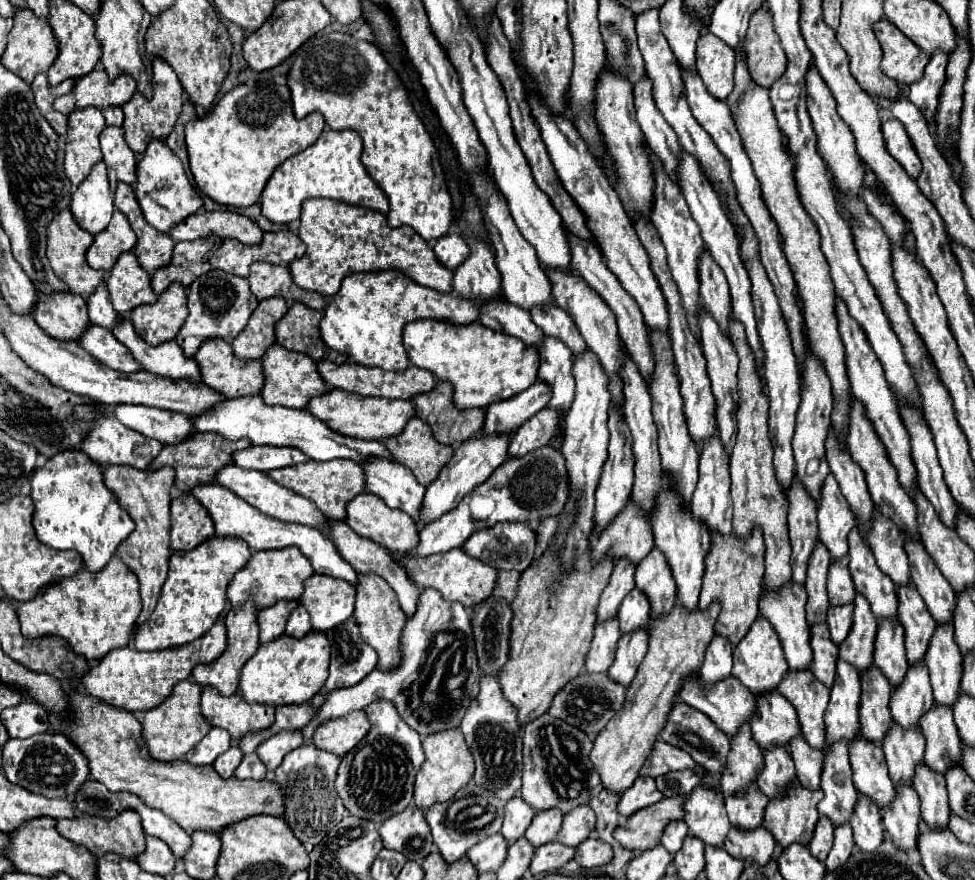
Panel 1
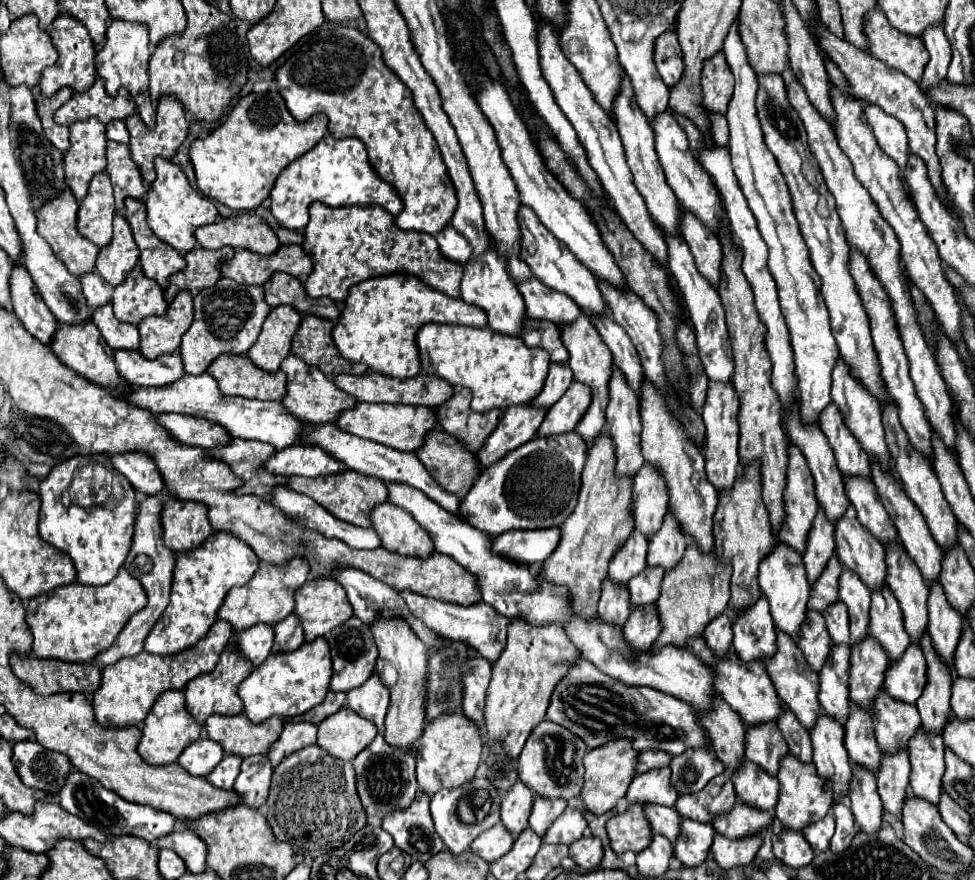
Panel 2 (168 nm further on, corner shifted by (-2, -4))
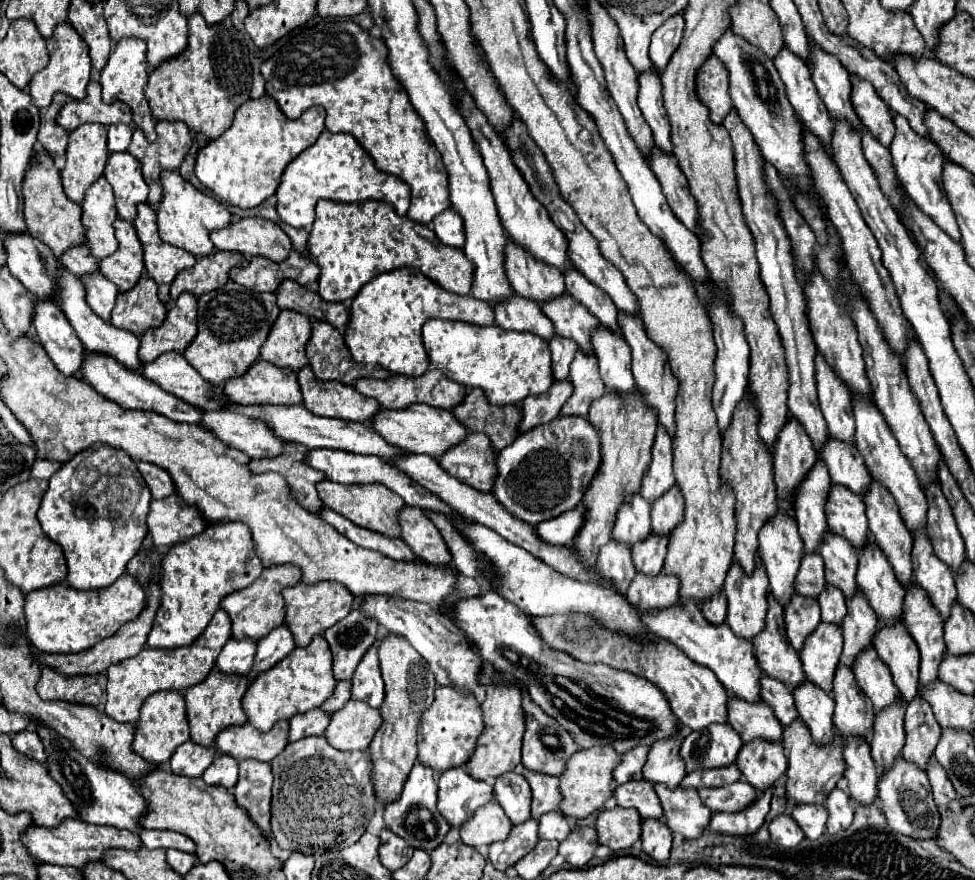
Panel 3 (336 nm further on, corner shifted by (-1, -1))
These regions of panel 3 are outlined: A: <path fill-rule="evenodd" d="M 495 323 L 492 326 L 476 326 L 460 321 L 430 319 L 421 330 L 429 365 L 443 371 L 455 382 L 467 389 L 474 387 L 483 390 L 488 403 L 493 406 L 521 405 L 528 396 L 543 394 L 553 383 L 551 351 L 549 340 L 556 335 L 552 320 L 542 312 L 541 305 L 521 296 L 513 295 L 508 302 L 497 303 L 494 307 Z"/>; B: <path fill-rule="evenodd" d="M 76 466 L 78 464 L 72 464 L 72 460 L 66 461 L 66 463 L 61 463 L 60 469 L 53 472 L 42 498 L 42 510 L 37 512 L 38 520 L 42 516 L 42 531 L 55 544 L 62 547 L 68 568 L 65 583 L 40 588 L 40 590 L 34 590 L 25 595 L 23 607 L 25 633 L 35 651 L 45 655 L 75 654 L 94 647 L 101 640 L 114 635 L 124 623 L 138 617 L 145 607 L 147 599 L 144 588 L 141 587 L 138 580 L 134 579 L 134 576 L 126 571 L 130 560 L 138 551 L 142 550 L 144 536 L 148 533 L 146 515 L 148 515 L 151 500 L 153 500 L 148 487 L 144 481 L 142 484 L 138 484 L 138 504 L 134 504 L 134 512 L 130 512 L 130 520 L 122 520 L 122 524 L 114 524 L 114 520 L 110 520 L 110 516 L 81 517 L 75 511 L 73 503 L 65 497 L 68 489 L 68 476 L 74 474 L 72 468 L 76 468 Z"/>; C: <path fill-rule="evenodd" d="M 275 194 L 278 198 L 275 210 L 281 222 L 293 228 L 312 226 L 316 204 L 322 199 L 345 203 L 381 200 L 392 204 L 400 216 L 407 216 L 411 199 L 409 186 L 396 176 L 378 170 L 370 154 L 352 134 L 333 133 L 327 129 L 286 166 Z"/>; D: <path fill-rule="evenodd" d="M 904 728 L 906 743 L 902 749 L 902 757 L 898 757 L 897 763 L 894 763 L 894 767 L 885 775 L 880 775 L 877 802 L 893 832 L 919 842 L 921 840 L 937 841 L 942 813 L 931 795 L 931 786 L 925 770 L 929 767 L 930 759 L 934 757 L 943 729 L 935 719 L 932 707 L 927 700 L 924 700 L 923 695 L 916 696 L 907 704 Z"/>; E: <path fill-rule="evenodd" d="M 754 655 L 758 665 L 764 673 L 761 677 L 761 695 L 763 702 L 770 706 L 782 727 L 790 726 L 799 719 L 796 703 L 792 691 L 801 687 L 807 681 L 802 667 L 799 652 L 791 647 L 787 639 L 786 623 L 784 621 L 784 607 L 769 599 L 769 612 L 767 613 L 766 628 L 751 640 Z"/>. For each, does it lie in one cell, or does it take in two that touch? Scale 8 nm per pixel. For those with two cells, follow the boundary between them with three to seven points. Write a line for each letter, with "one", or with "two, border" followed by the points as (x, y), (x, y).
A: two, border (495, 323), (505, 329), (534, 333), (547, 342)
B: two, border (125, 572), (106, 587), (82, 589), (66, 583)
C: one
D: two, border (901, 757), (913, 763), (924, 771)
E: two, border (764, 674), (777, 679), (791, 691)

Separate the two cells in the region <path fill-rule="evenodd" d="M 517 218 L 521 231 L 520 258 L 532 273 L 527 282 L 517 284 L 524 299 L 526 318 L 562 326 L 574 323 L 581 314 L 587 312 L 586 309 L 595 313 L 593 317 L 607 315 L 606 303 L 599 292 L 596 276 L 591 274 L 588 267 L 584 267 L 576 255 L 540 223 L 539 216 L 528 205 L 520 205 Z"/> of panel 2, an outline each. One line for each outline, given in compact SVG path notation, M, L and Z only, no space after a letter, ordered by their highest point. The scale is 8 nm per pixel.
M521 204L517 218L521 231L520 258L531 269L532 276L539 279L539 282L551 290L559 291L560 294L567 295L575 301L576 306L583 312L593 311L593 317L603 317L607 315L606 303L599 292L596 276L591 274L588 267L584 267L577 259L576 255L564 246L563 242L548 231L547 227L540 223L539 216L533 212L528 205Z
M535 276L518 283L517 289L524 299L526 318L533 321L552 322L555 326L570 325L584 313L573 299L544 286Z

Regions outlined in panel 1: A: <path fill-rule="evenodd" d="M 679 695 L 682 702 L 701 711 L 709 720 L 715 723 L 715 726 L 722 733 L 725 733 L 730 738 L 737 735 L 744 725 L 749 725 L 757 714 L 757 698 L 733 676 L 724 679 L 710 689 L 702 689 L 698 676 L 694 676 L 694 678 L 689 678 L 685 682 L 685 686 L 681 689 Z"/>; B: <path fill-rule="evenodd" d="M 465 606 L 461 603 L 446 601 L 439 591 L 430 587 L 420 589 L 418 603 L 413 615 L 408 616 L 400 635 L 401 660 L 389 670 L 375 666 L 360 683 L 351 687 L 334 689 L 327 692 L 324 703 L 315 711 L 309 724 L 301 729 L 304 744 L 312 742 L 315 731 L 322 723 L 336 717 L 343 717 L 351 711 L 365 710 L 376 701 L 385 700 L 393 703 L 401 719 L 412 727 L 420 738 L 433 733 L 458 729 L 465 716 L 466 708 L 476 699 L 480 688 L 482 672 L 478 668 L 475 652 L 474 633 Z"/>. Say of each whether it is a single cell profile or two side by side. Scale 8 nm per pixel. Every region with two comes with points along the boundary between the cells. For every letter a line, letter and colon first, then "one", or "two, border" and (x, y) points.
A: one
B: one

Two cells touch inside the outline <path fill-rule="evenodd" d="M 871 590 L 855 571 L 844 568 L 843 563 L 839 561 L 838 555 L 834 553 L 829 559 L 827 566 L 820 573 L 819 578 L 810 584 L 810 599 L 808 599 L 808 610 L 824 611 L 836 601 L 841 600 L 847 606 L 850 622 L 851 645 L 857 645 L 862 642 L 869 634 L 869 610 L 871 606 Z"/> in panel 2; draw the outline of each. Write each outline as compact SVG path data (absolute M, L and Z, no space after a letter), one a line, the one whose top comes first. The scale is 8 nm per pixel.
M834 553L829 559L827 566L820 573L819 578L810 584L810 599L808 599L808 610L824 611L830 605L839 601L838 586L839 577L844 571L844 566Z
M844 568L839 577L839 599L847 606L851 645L862 642L869 634L871 590L855 571Z

